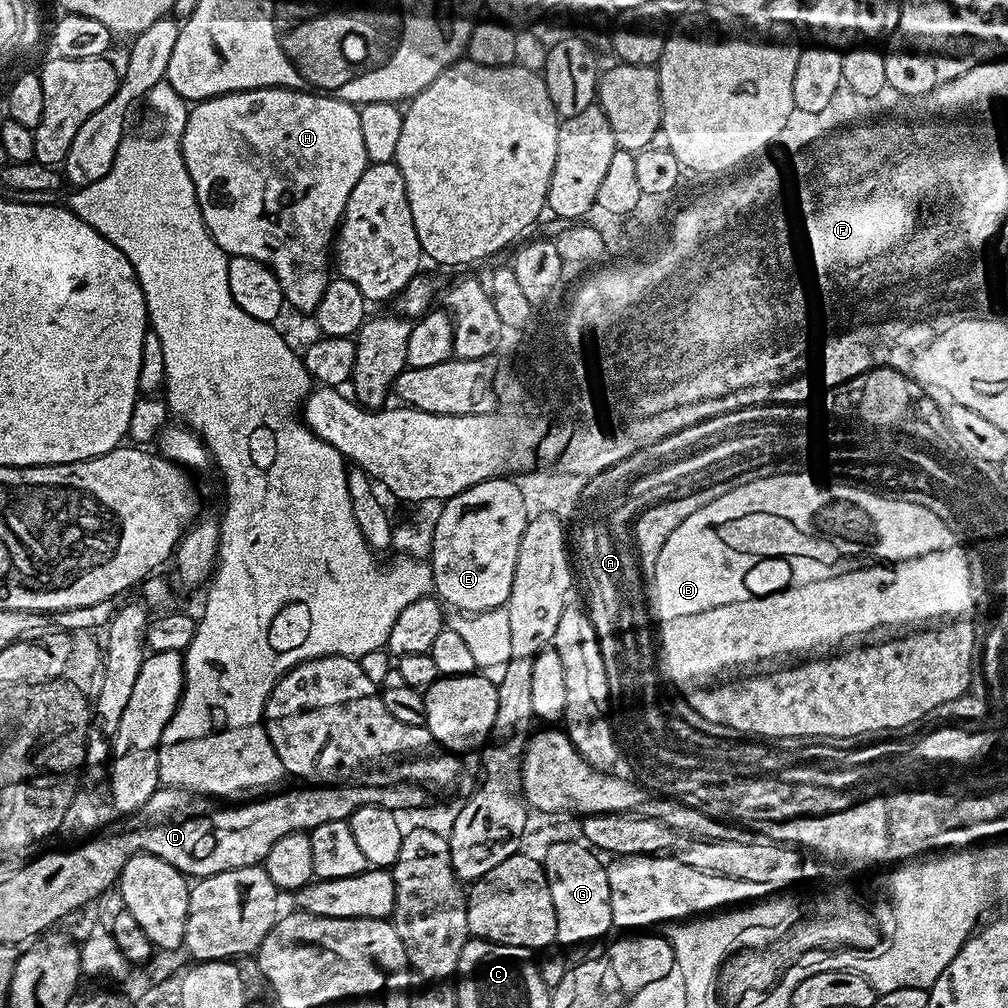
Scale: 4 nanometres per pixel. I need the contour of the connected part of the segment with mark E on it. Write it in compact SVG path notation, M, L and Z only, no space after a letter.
M512 478L478 482L462 490L462 494L445 500L441 517L434 527L430 555L435 595L449 609L456 608L452 610L460 614L489 612L495 608L504 608L510 598L510 590L514 586L514 570L518 566L518 545L522 542L522 534L529 519L525 503L522 502L521 491Z

